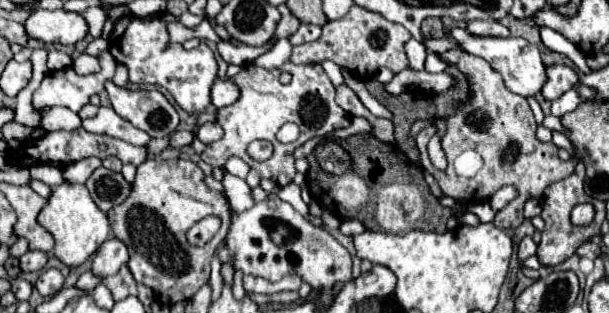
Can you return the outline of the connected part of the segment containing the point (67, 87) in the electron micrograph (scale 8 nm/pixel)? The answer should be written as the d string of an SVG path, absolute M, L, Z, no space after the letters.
M108 51L100 55L100 65L102 69L92 75L78 75L74 67L46 73L40 87L34 91L34 107L46 109L62 105L78 113L90 101L90 97L98 95L104 89L104 83L114 77L116 59Z

